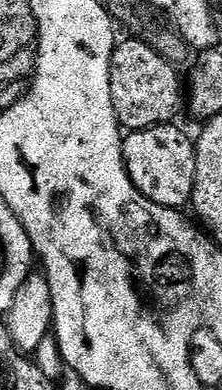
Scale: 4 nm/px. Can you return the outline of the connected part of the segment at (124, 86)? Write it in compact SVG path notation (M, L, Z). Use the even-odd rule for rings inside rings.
M128 36L125 42L124 39L117 41L110 64L110 100L114 104L116 119L125 131L148 130L152 126L162 126L175 119L172 117L179 112L180 106L182 110L182 78L180 82L176 74L179 74L177 67L158 56L158 52L154 52L154 48L140 41L139 37Z

